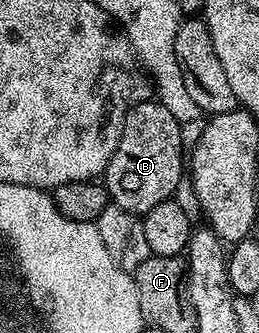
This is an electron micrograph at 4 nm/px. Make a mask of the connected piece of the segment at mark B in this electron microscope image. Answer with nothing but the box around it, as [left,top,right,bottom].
[104,100,184,216]

